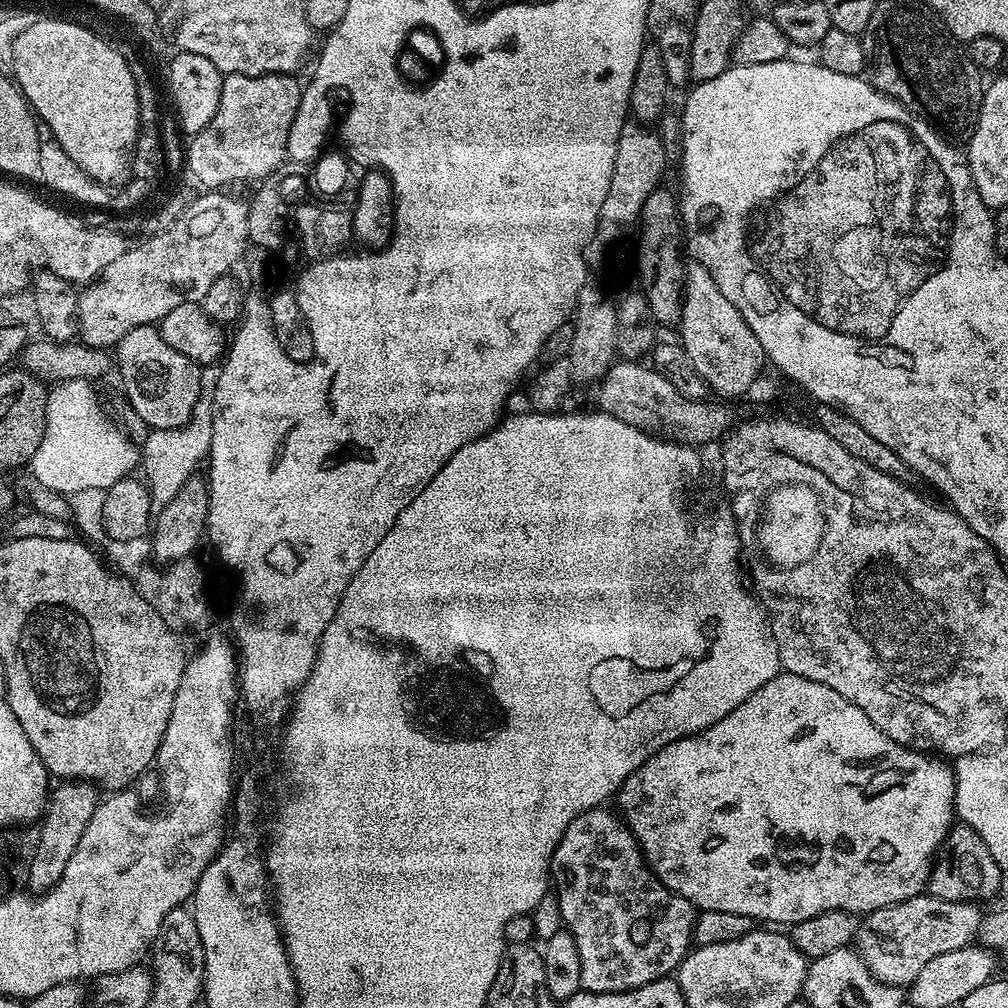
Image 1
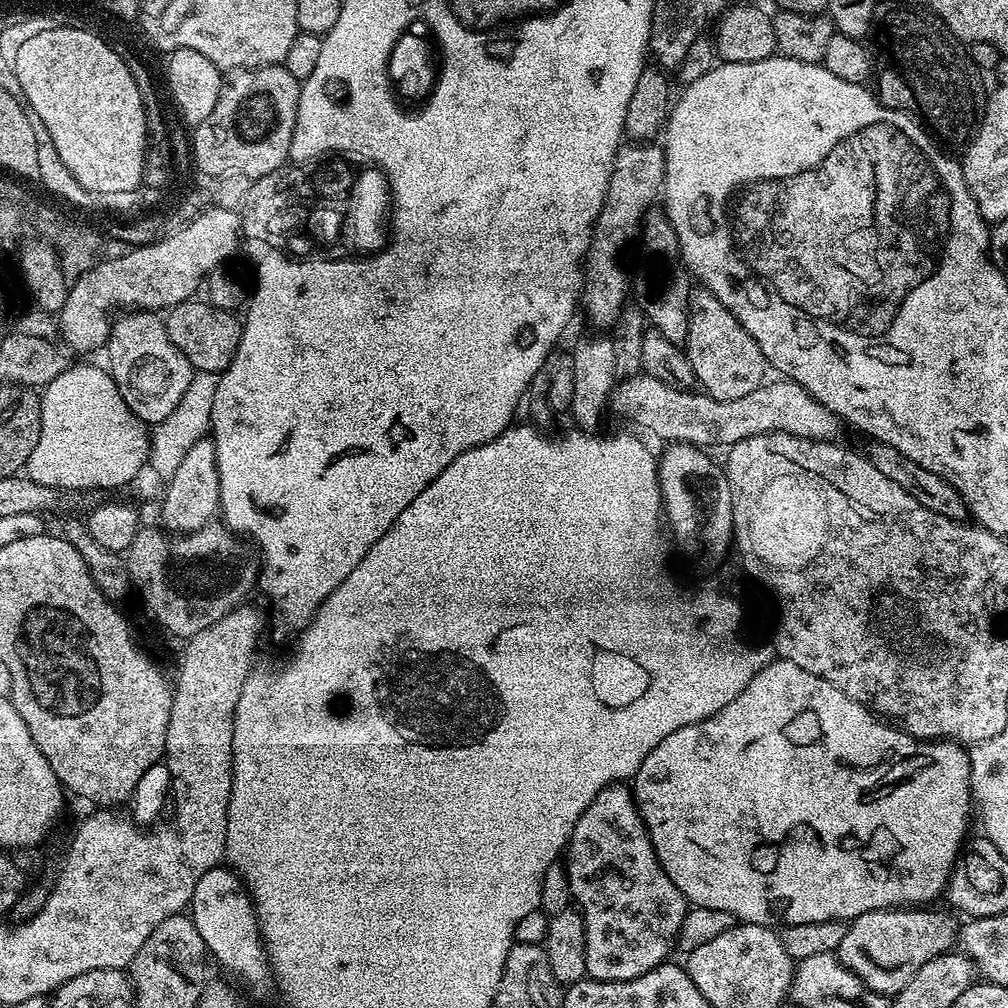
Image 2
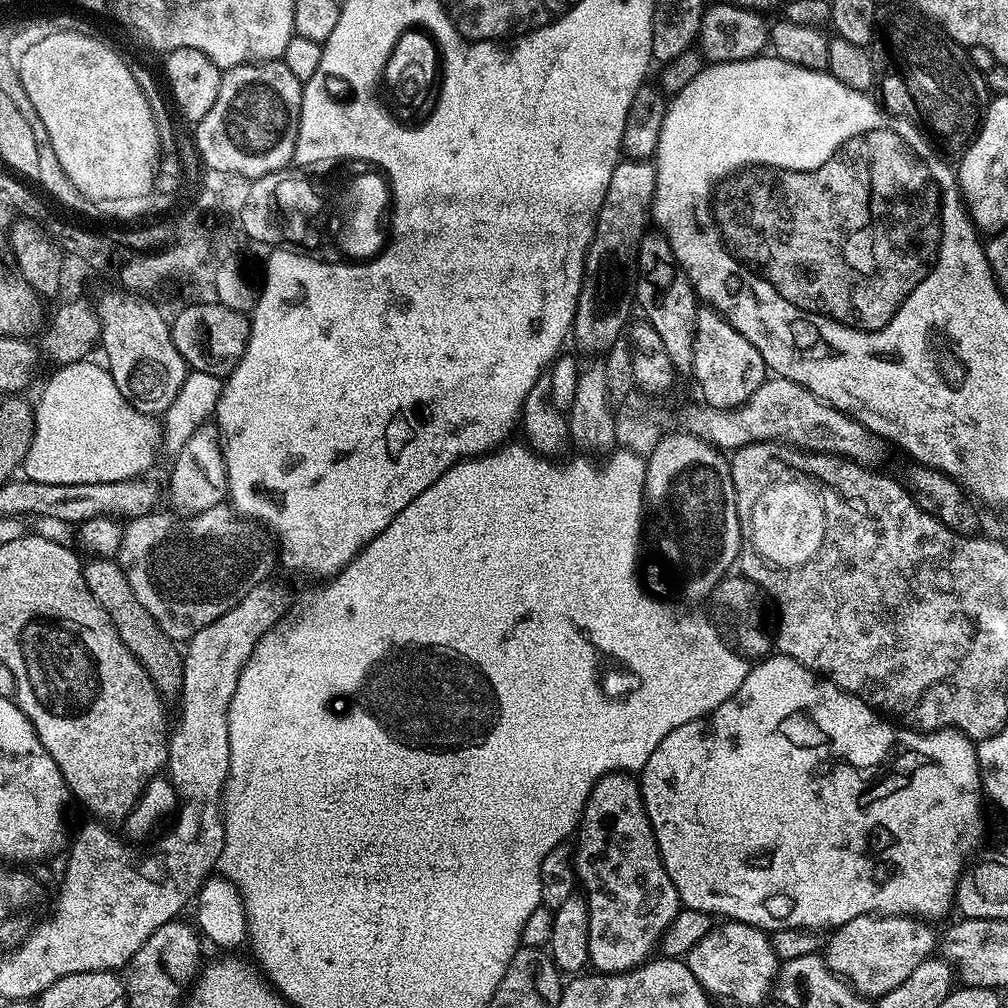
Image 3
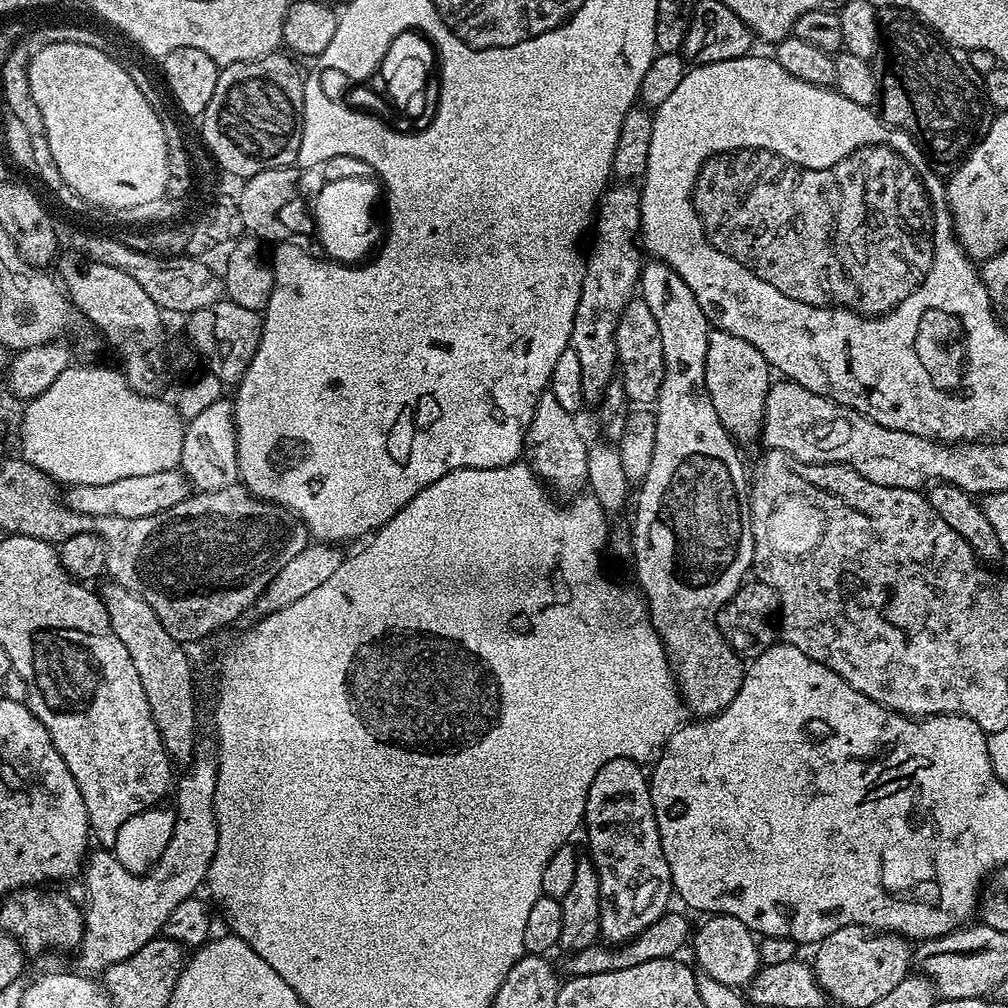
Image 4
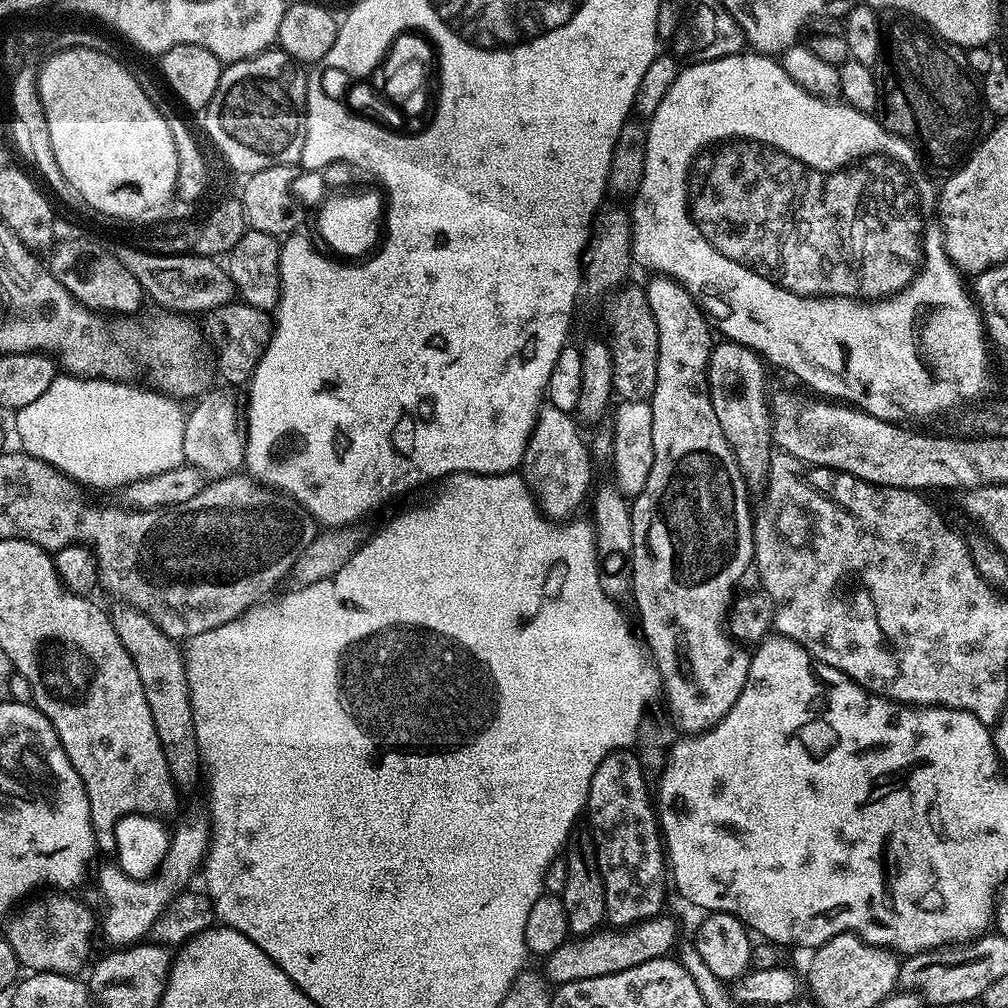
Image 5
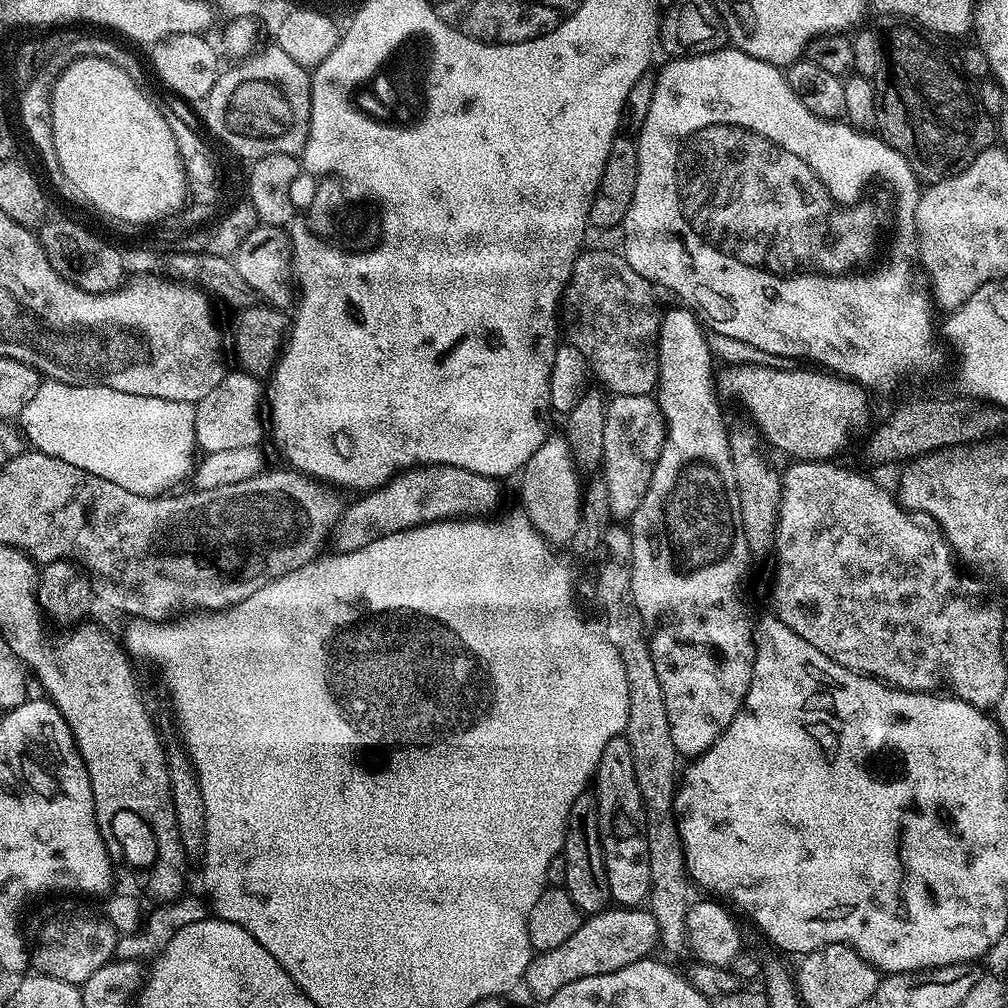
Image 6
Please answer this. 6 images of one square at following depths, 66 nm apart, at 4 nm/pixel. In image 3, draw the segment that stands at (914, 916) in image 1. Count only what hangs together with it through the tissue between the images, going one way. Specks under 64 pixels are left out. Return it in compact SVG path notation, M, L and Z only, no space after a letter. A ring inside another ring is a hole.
M859 916L844 923L842 927L835 929L829 935L831 938L829 942L828 940L826 942L824 957L828 968L851 984L858 995L868 1000L877 1000L889 993L894 987L901 985L922 961L929 959L935 953L932 952L935 948L937 951L938 940L936 944L936 936L928 928L931 927L927 923L917 922L913 917Z

